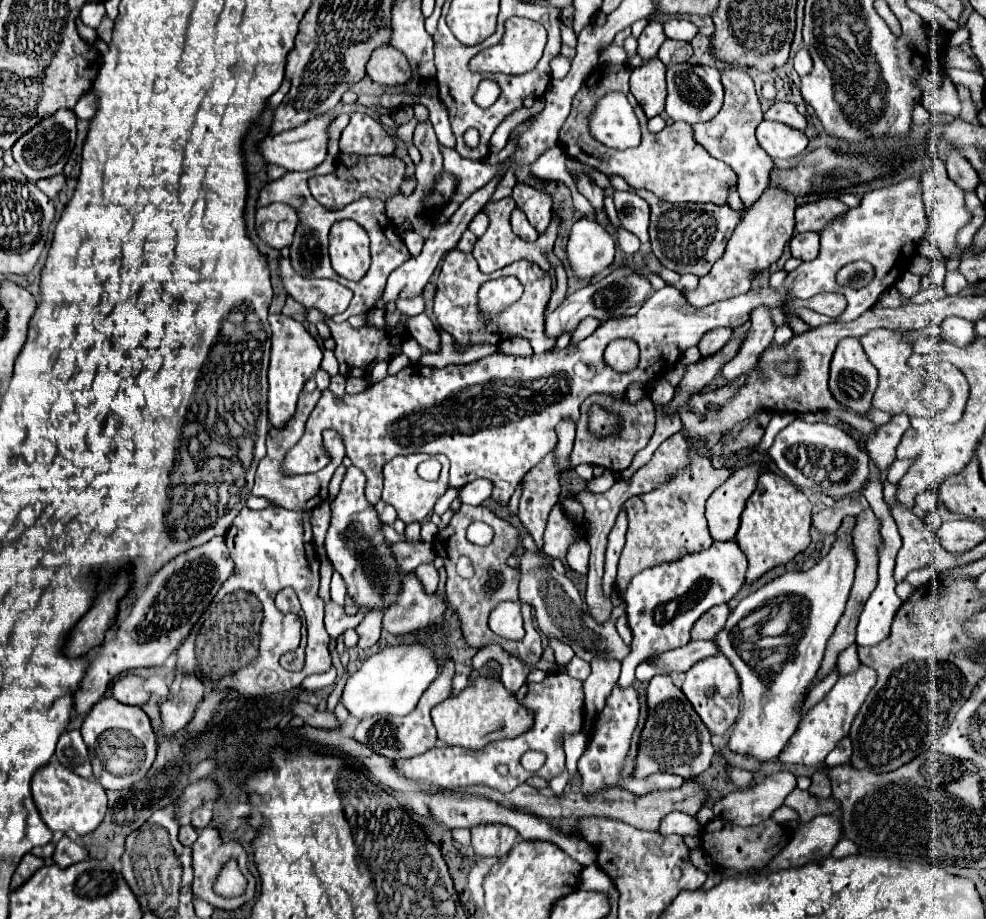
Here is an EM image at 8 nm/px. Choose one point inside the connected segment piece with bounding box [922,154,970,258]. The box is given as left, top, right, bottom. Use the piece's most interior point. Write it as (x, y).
(945, 207)

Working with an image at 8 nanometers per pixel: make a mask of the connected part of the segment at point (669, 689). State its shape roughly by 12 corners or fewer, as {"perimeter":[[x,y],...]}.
{"perimeter":[[670,676],[646,688],[634,778],[690,780],[712,760],[710,732]]}

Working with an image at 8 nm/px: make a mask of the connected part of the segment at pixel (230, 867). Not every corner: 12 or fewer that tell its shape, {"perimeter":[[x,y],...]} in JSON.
{"perimeter":[[236,860],[216,876],[216,894],[242,896],[246,878]]}

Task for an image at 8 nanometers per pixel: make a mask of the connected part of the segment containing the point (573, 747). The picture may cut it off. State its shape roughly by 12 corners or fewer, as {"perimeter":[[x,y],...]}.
{"perimeter":[[584,732],[564,740],[566,770],[572,776],[584,754]]}

